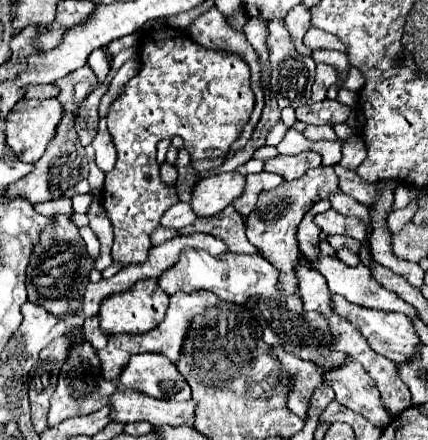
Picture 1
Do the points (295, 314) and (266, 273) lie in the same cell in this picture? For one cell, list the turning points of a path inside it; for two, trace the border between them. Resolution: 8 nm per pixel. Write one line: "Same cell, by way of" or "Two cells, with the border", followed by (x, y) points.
Same cell, by way of (290, 314)

